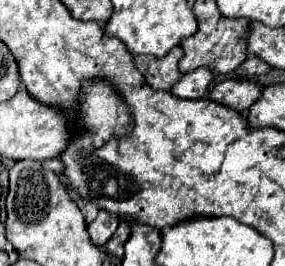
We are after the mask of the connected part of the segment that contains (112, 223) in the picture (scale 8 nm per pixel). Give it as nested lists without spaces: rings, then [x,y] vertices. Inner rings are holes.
[[[107,216],[109,220],[103,220],[103,218],[97,218],[89,224],[89,234],[91,234],[91,240],[93,244],[97,246],[105,246],[107,240],[115,234],[117,226],[119,226],[119,218],[117,216]]]

